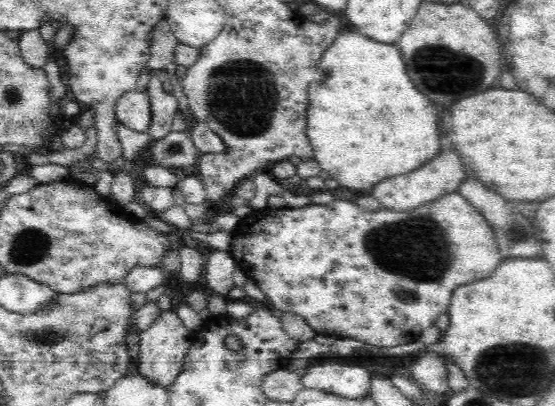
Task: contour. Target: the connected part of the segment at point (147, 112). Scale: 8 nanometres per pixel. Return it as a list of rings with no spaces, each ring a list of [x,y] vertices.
[[[127,91],[116,104],[116,120],[131,130],[147,133],[151,122],[151,103],[146,91]]]

